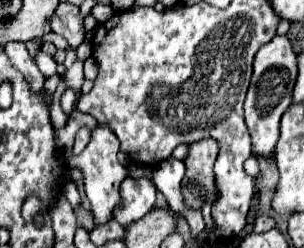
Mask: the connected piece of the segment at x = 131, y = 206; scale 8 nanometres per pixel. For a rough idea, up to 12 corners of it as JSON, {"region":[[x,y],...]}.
{"region":[[127,178],[121,184],[125,206],[117,222],[125,228],[155,204],[151,178]]}

